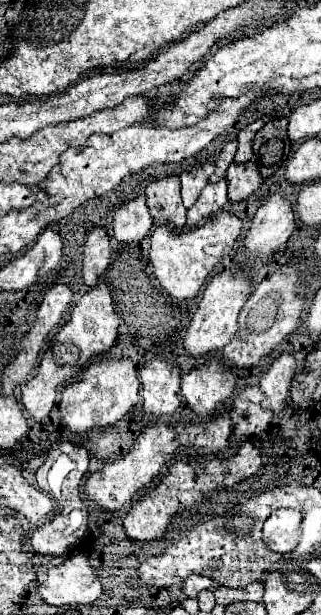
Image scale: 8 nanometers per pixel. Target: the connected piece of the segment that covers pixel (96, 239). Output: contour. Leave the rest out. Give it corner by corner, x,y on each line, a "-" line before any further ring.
95,227
85,243
83,251
83,279
85,285
93,287
111,263
111,241
105,227

